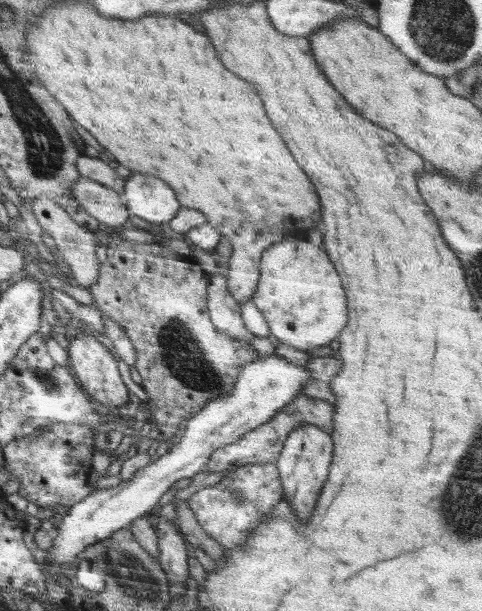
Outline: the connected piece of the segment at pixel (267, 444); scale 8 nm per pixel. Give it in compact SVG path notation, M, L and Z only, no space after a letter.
M299 395L291 404L284 405L268 423L261 424L259 428L253 429L248 435L225 447L216 449L211 460L205 465L211 473L225 471L230 465L245 466L247 464L260 464L276 462L283 452L285 440L293 431L301 425L319 426L325 433L332 434L335 428L336 406L321 398L313 398Z

